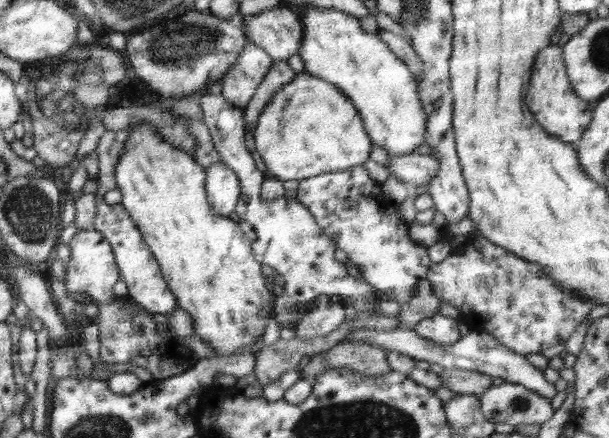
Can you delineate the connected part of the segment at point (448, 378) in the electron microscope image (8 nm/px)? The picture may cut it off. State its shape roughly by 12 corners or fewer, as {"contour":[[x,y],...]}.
{"contour":[[444,368],[441,384],[461,394],[480,395],[493,377]]}

